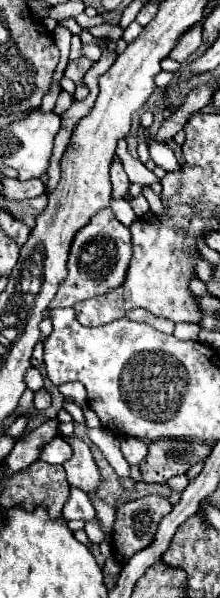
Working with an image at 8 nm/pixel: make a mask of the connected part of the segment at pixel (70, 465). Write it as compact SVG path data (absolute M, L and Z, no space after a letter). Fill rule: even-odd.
M76 436L66 438L66 442L70 442L72 452L74 452L72 460L64 464L68 484L84 492L98 492L98 488L102 486L102 478L100 478L100 470L92 458L88 444Z

